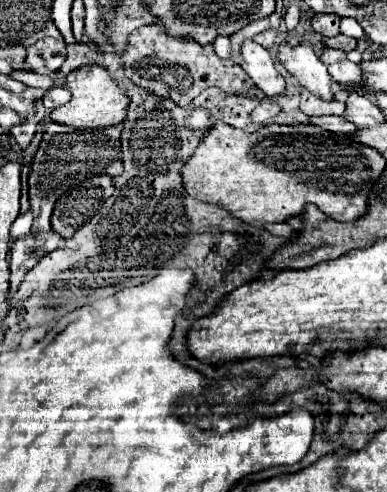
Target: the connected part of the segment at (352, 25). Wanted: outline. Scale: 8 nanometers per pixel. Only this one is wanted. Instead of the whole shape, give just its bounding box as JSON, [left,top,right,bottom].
[340,17,364,39]

